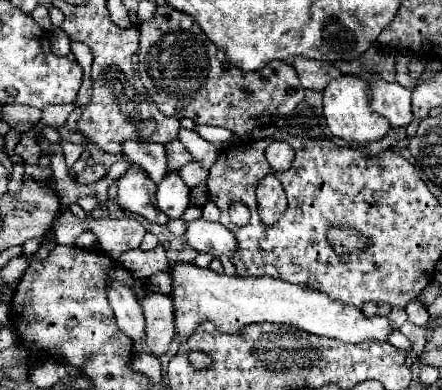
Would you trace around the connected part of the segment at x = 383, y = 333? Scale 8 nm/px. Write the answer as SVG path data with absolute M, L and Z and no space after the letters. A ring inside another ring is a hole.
M177 264L169 270L171 286L173 286L173 304L175 304L175 328L179 332L179 342L185 342L193 330L205 320L213 322L223 332L237 332L239 328L255 322L275 322L295 326L309 334L337 338L341 342L359 344L365 340L387 342L395 332L395 326L389 318L371 316L365 318L363 310L357 306L349 306L329 296L309 288L295 286L275 278L241 278L217 274L213 270L203 270L193 264Z

